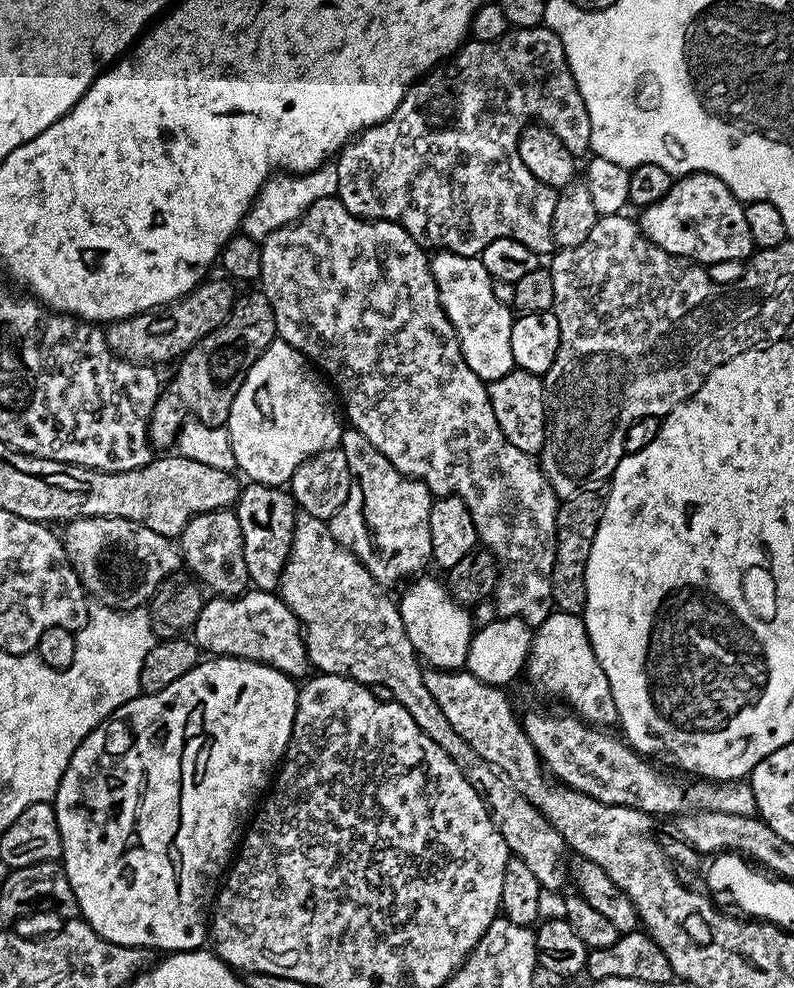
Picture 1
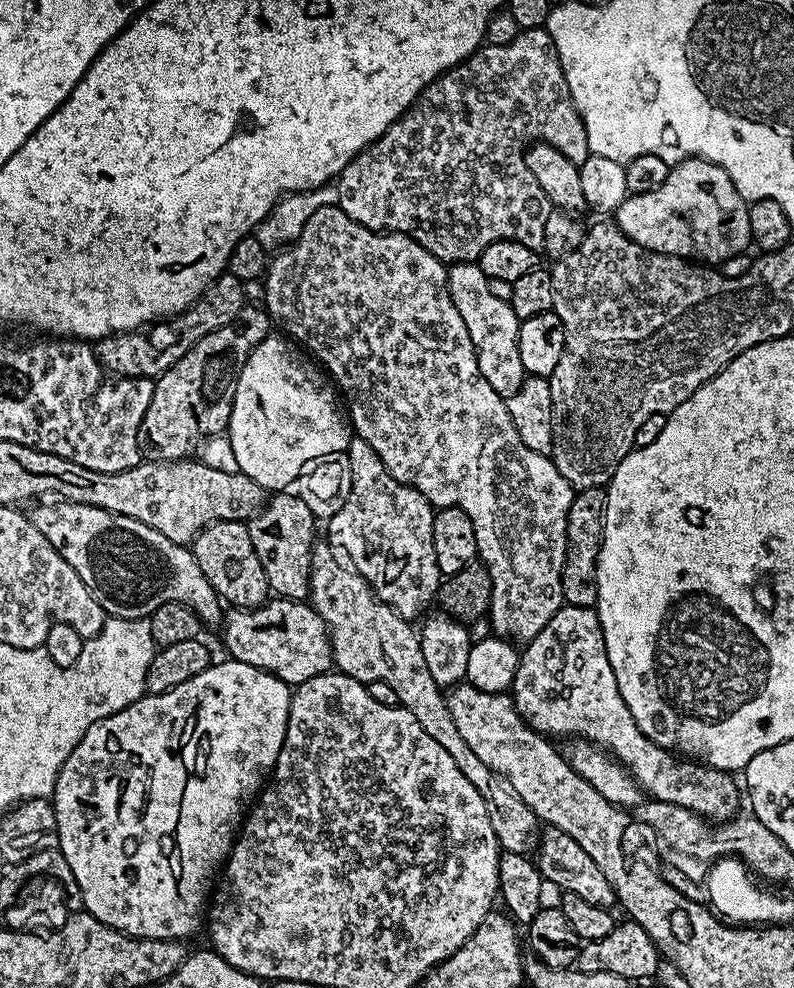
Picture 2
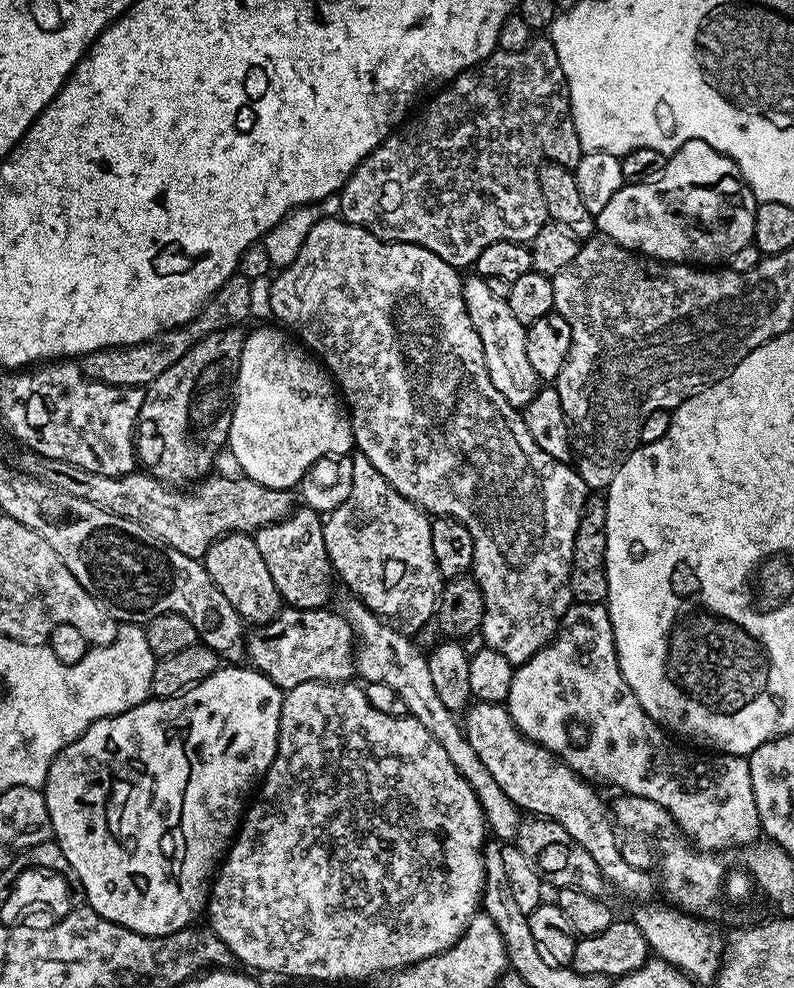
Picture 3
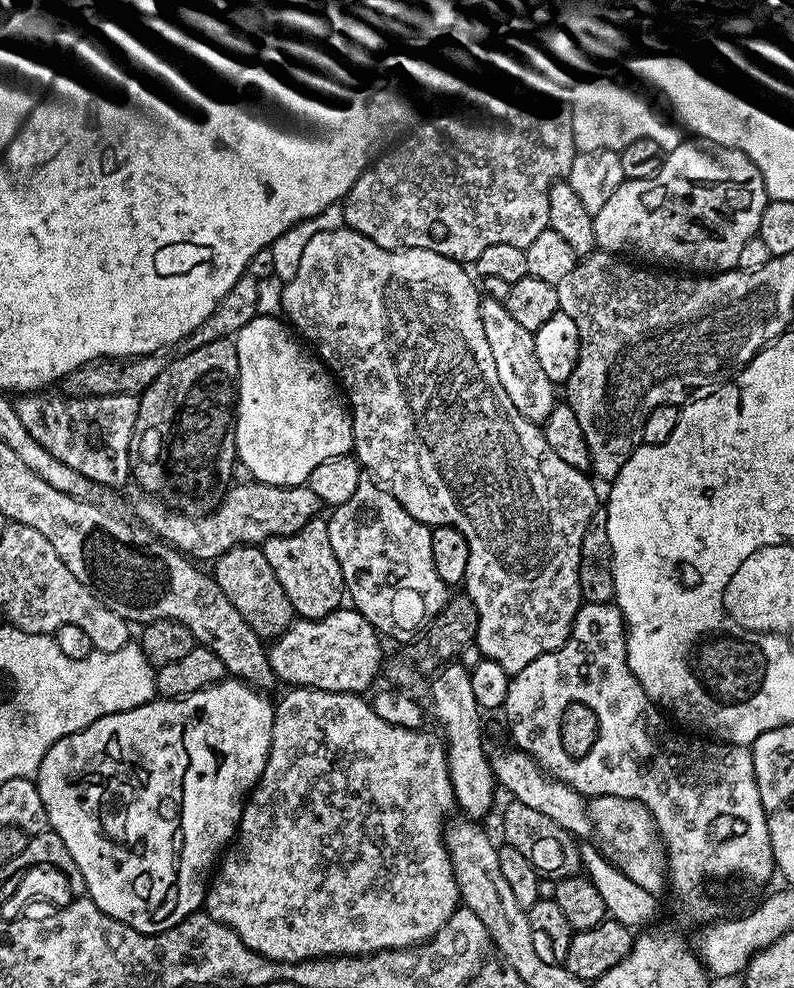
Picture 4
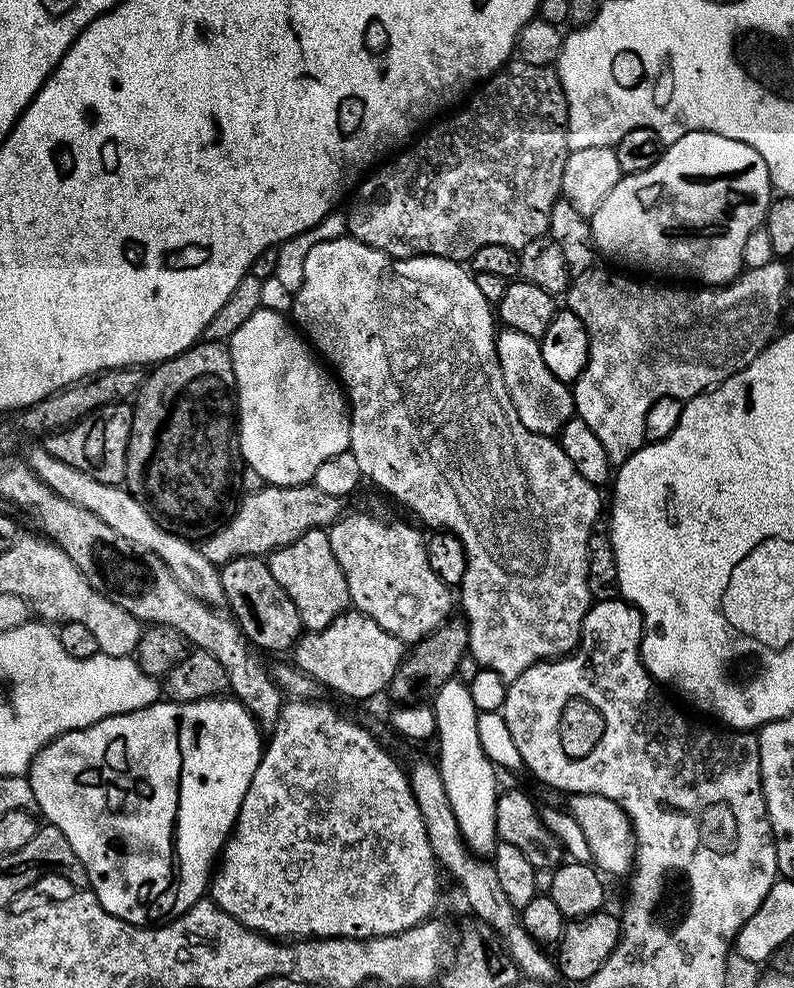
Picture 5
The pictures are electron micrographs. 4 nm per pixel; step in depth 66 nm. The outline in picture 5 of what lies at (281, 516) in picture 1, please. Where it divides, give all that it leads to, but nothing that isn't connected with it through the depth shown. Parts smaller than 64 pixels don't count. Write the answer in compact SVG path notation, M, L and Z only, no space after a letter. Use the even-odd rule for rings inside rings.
M315 528L302 534L302 538L276 548L267 557L267 562L278 586L290 594L290 602L294 602L298 618L302 618L307 631L322 630L330 626L334 618L349 611L350 590L346 586L346 574L342 574L342 566L338 566L338 558L334 558L334 550L330 550L330 538L325 529Z

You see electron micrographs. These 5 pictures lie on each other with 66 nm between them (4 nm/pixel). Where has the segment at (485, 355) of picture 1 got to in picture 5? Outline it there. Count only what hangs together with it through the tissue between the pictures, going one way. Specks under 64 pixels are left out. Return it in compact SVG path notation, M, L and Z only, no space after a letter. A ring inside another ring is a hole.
M504 328L496 337L496 353L502 366L502 378L506 378L506 390L510 390L510 402L514 402L518 418L522 418L522 426L539 436L555 437L574 415L572 390L569 385L554 378L554 374L550 374L550 369L542 359L539 339L513 328Z

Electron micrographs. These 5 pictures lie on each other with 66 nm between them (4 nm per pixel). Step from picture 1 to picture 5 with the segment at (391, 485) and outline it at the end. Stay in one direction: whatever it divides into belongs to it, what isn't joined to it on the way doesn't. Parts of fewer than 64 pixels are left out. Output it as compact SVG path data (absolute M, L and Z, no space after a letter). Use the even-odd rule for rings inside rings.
M352 512L341 515L335 524L327 529L330 538L330 550L334 550L334 558L338 558L338 566L342 566L342 574L346 574L346 586L350 590L350 604L353 609L378 622L382 630L394 634L399 640L415 642L423 640L439 624L449 619L448 612L454 608L454 596L449 585L444 584L430 570L430 562L426 558L426 543L420 540L420 532L403 524L400 520L383 520L380 516L371 516L368 512Z

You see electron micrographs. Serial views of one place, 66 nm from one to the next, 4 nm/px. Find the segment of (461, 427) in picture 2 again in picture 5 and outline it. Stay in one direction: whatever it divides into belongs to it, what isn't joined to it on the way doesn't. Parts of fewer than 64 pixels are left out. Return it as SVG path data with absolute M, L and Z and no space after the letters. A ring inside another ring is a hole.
M345 234L318 242L318 246L310 246L310 254L306 254L304 259L302 286L291 300L291 319L310 341L311 347L334 369L346 393L352 413L348 447L358 461L361 477L365 481L373 480L382 491L389 492L410 511L416 512L418 519L429 524L429 529L453 532L462 542L468 561L466 574L458 586L458 604L464 607L462 616L468 621L468 652L471 656L481 668L494 670L494 674L510 682L532 664L554 660L574 651L580 642L582 622L594 603L588 585L588 543L600 516L601 489L586 482L586 478L574 470L574 462L566 458L553 437L539 436L522 426L522 418L518 418L518 410L514 410L514 402L510 402L510 390L506 390L506 378L502 378L502 366L498 362L498 320L493 305L482 298L475 275L463 263L441 256L388 256L382 250L374 250L374 246L366 246Z

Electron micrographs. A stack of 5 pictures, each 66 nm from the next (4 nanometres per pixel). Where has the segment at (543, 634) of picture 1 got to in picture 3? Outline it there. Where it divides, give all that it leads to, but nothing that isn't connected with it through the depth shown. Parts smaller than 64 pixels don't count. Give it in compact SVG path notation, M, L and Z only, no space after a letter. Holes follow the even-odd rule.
M573 603L572 607L566 610L566 614L560 619L560 628L548 645L542 650L538 650L525 664L519 665L513 671L506 707L510 718L514 722L514 726L527 740L533 740L535 744L541 744L547 752L555 754L565 766L570 770L574 770L579 776L583 776L585 780L595 782L597 785L604 783L613 784L614 787L620 788L616 790L621 793L641 795L642 798L648 798L659 804L659 806L664 807L671 814L676 827L684 833L685 837L697 849L718 853L725 850L736 850L743 845L761 839L762 829L758 818L758 806L754 802L754 786L750 782L750 766L747 759L742 756L730 756L727 754L704 754L708 756L700 756L697 760L692 760L691 754L686 749L679 748L675 744L677 741L671 735L666 734L665 729L661 728L659 724L650 719L646 714L646 710L642 710L638 698L634 698L630 686L626 686L626 678L622 678L620 667L618 666L618 658L616 657L612 623L608 617L608 609L604 604Z

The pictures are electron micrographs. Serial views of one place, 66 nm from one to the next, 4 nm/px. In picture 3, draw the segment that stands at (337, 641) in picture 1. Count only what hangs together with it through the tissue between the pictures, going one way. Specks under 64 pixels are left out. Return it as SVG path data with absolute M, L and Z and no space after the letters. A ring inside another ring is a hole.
M349 599L349 604L342 608L342 615L348 619L352 627L352 635L356 637L356 672L361 681L368 684L385 684L390 690L395 690L398 698L402 698L407 715L413 716L446 750L450 762L454 762L454 770L466 778L466 782L474 790L484 812L484 823L487 831L492 832L497 841L512 842L516 839L516 831L522 819L522 813L506 794L502 794L502 786L494 782L490 770L482 766L482 758L474 754L474 746L464 737L464 729L457 713L449 710L438 698L438 690L434 690L434 681L430 679L430 666L427 655L419 652L406 637L399 627L393 626L389 621L375 616L366 605L359 600Z

